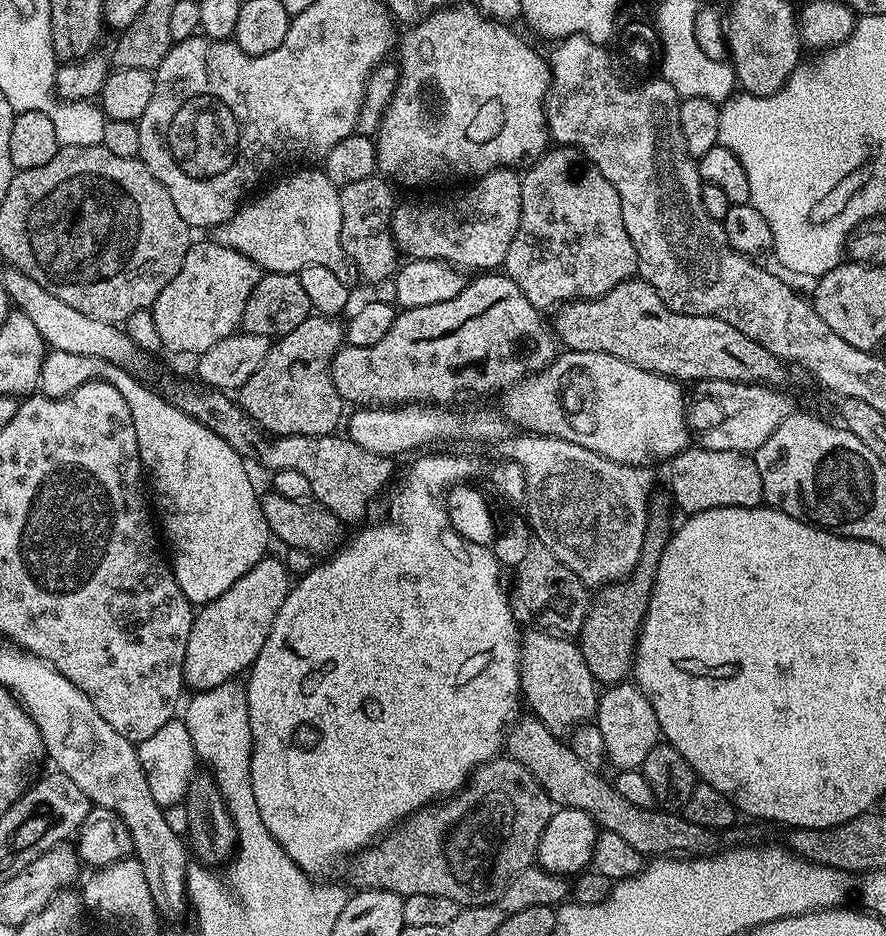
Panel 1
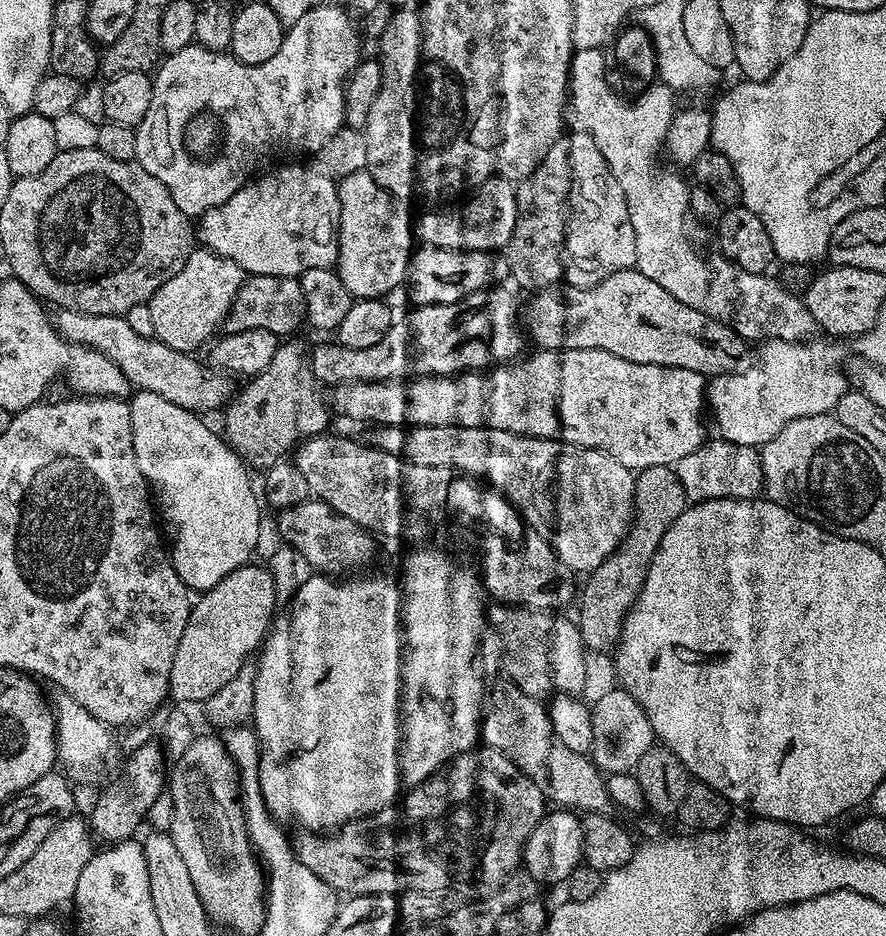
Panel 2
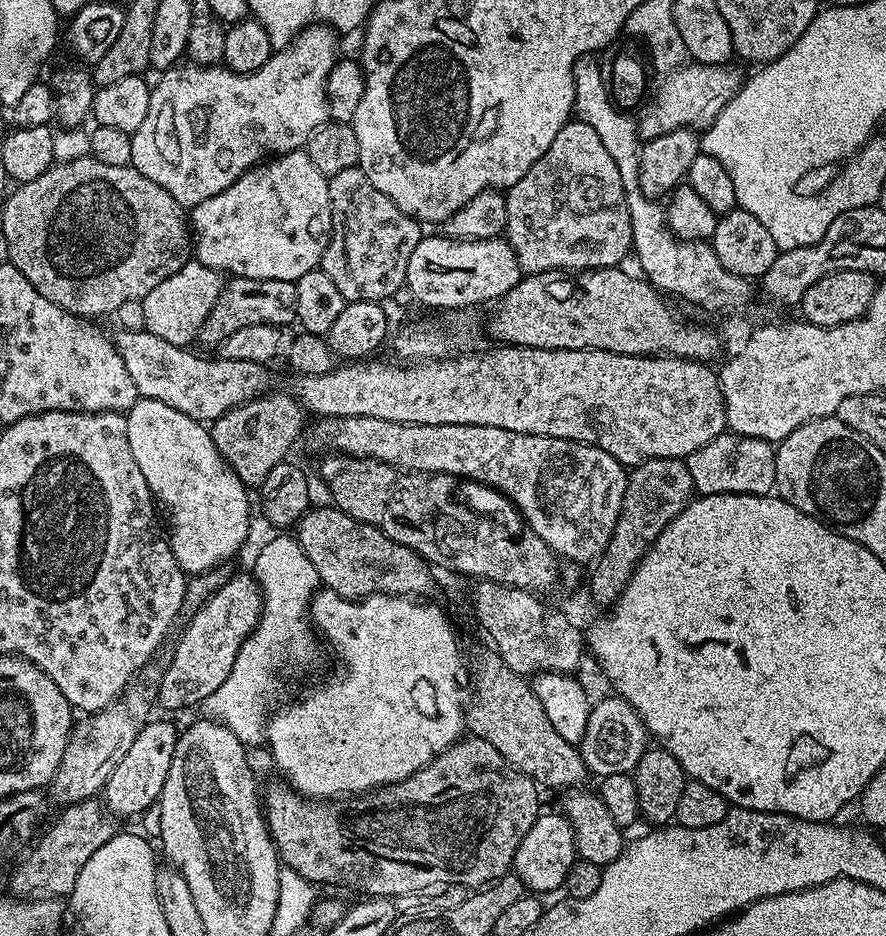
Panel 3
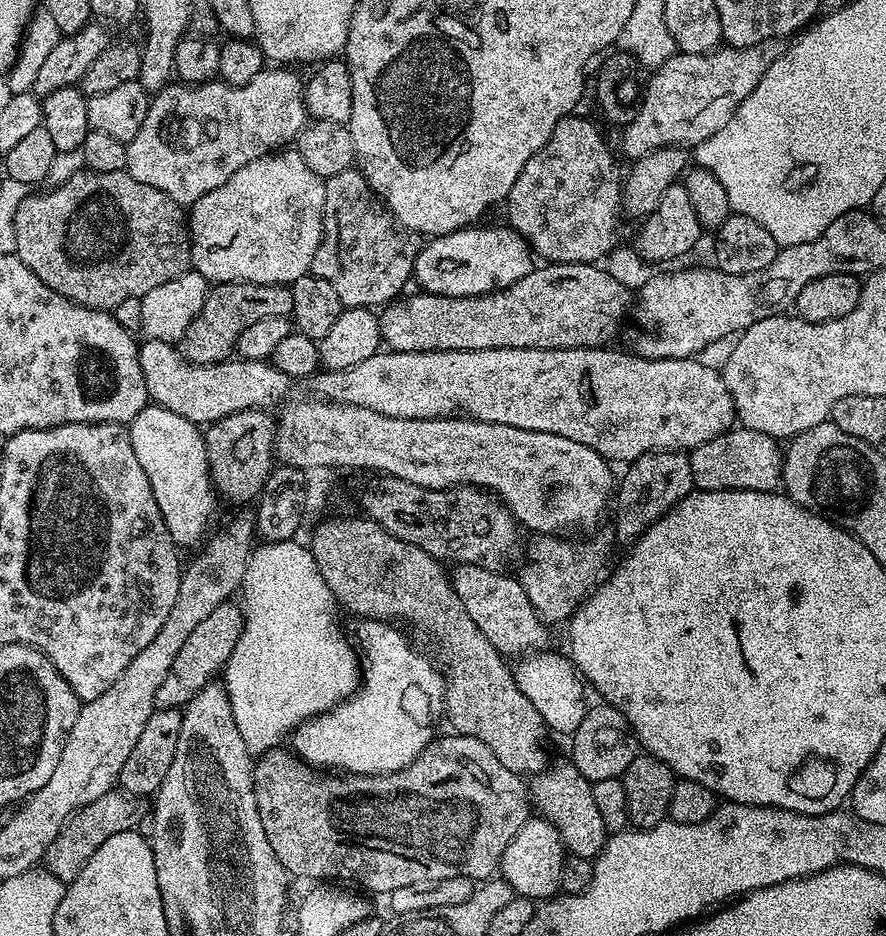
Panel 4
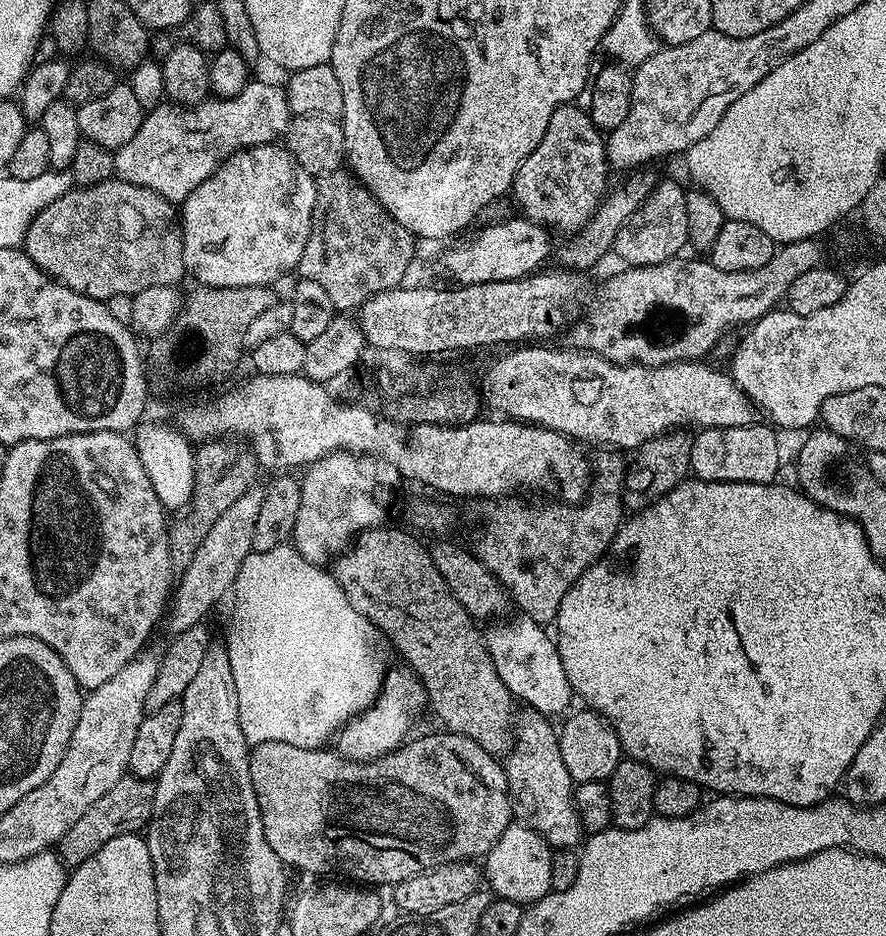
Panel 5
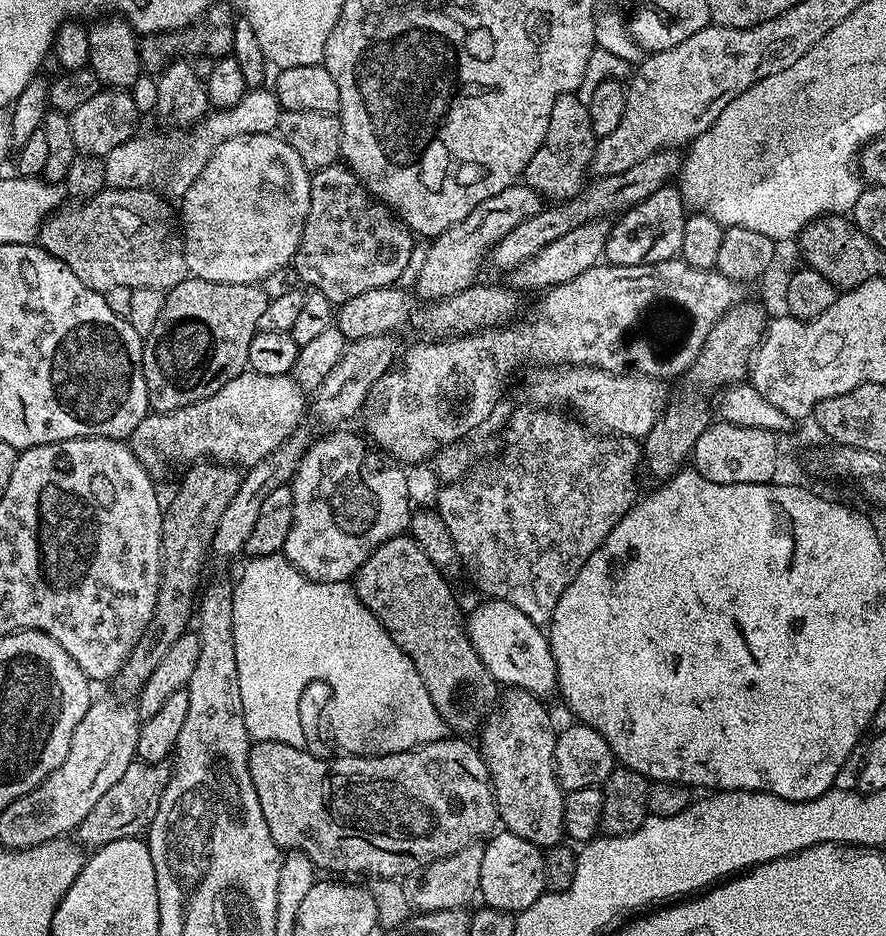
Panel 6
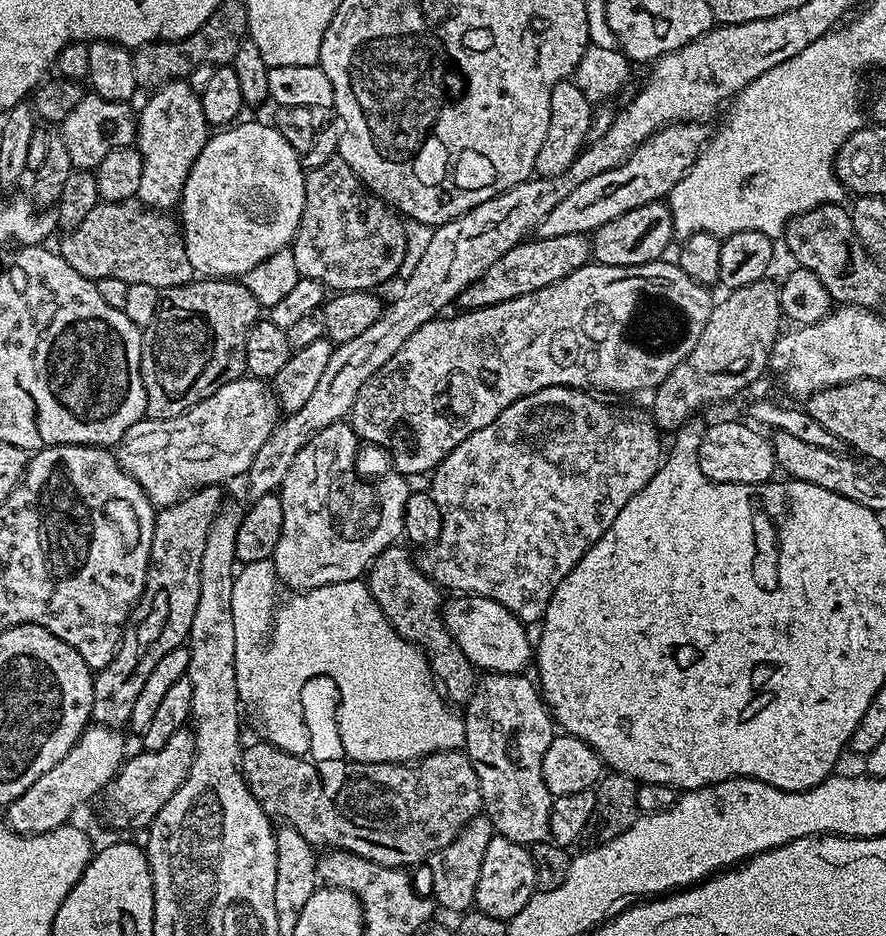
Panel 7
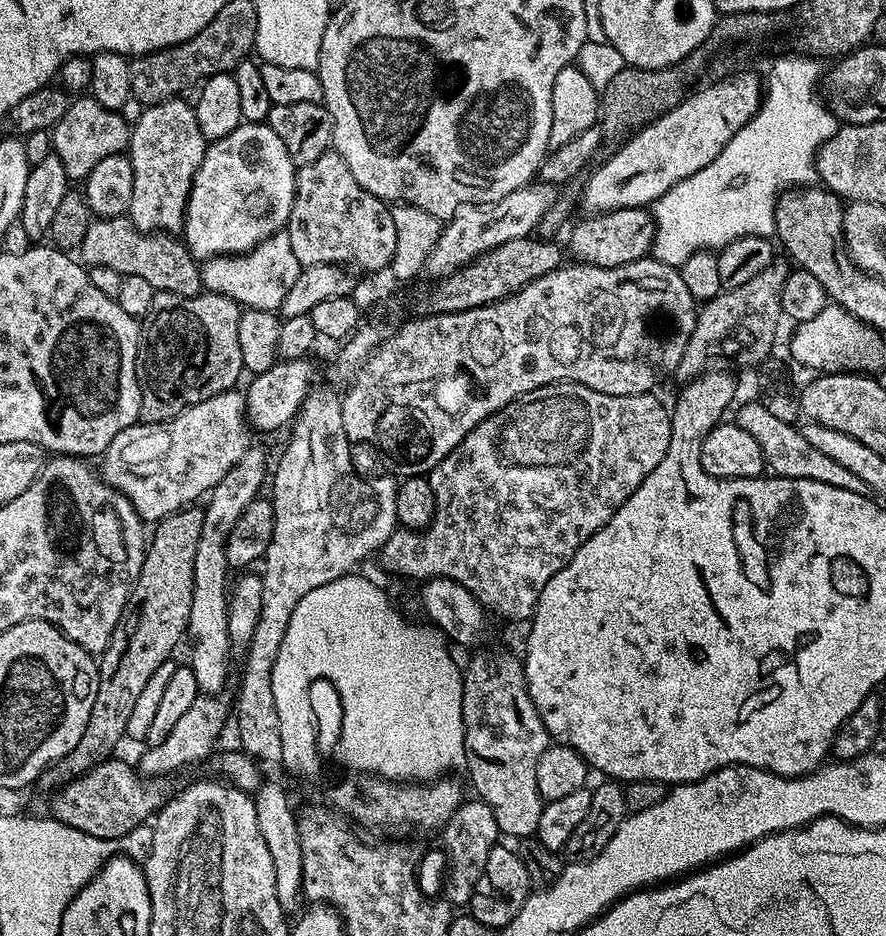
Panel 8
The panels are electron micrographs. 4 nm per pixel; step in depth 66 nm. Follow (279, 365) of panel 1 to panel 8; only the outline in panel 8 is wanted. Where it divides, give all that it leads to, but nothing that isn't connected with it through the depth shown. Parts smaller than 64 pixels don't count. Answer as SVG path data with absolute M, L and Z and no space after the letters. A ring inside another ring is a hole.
M189 506L165 516L155 525L156 533L153 536L151 533L150 539L147 541L144 561L136 583L132 585L132 592L128 596L122 618L114 630L106 650L98 660L100 670L98 694L94 694L94 710L90 710L90 722L86 722L86 730L74 751L66 754L51 768L47 768L41 773L38 779L39 787L55 789L61 782L80 776L93 768L101 758L107 757L111 753L108 751L120 739L125 739L126 722L130 722L130 713L134 711L134 701L140 697L141 691L154 674L154 670L158 670L158 666L162 666L162 662L173 659L172 651L179 646L180 639L182 641L185 639L190 618L190 602L194 594L194 550L198 550L198 534L202 534L203 517L203 507Z

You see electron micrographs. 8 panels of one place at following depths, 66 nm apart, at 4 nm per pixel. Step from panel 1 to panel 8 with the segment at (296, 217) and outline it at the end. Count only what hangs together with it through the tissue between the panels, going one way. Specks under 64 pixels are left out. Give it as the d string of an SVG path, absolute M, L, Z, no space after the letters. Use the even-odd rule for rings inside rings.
M241 122L233 132L226 134L226 138L211 141L205 147L198 174L194 174L188 209L184 215L182 240L189 252L200 262L213 256L238 256L281 231L287 225L294 206L296 171L290 154L286 154L286 146L282 146L282 138L278 138L266 122Z

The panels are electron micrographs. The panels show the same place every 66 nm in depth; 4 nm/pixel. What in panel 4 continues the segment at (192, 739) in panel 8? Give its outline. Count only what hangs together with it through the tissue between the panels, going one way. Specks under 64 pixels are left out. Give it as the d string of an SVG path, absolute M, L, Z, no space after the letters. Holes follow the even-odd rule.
M113 790L102 794L102 798L90 802L82 810L78 810L66 821L58 838L54 838L54 842L48 847L47 871L53 872L58 879L65 882L78 878L82 866L86 866L86 862L90 862L94 850L98 850L98 846L102 846L102 842L106 842L106 838L114 838L114 834L139 829L143 820L145 823L146 808L144 812L144 808L140 804L143 804L141 797L130 796L123 790Z

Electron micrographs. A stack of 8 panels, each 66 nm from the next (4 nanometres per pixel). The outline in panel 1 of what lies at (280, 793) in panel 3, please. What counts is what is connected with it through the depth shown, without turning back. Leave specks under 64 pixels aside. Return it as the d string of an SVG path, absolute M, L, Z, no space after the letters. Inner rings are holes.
M511 758L488 760L468 777L468 783L459 792L441 799L439 802L433 802L428 807L421 808L419 812L413 812L407 820L397 824L391 832L377 840L375 844L351 857L352 880L357 884L355 886L357 889L377 888L387 892L396 892L402 897L413 896L414 894L442 894L442 898L454 898L454 902L458 902L464 908L477 908L483 904L495 904L496 899L502 896L505 890L512 885L512 880L518 873L524 872L536 864L538 844L550 822L553 811L552 799L548 797L544 787L536 781L534 774L530 774L530 770L526 770L526 766L522 766L517 760Z

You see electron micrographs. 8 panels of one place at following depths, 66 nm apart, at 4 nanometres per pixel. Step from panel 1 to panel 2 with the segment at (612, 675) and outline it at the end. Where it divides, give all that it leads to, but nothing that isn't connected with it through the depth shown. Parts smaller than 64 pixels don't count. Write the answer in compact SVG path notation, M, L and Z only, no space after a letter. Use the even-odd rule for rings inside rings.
M650 466L639 469L634 490L636 515L632 518L632 531L619 552L606 558L606 562L602 562L602 566L598 566L593 572L587 573L585 580L588 581L585 584L583 581L582 591L578 596L578 623L582 642L589 653L611 653L619 645L624 620L646 582L646 574L650 570L654 554L658 554L662 536L666 534L666 530L670 530L670 526L674 526L674 522L684 513L689 503L675 467Z

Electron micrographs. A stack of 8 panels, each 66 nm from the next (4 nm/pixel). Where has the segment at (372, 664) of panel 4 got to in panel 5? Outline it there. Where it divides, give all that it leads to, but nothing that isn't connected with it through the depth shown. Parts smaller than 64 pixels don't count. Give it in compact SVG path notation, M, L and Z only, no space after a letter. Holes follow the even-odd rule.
M400 666L400 669L397 672L389 671L387 675L384 677L383 683L380 685L380 694L376 697L375 702L364 712L360 713L359 716L348 721L347 724L344 725L343 728L339 729L338 735L335 737L336 745L334 745L335 751L339 753L339 755L343 756L345 760L378 760L381 757L388 755L389 753L395 752L397 748L401 747L409 739L410 733L408 731L412 728L412 715L415 714L416 711L419 710L420 707L425 707L426 704L426 693L424 690L423 684L420 683L419 680L416 679L415 675L407 667Z

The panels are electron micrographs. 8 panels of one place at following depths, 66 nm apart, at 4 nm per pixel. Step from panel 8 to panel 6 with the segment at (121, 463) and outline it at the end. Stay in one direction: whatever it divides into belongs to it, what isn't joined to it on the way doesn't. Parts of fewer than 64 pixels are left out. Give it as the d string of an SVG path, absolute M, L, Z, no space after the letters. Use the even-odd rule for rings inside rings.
M251 370L241 372L238 378L230 378L218 394L210 394L202 402L182 406L173 412L152 412L132 431L130 447L132 453L140 459L141 464L184 464L191 466L197 462L227 464L229 466L251 466L266 458L284 440L292 440L292 431L306 416L306 396L296 385L291 375L267 376Z

